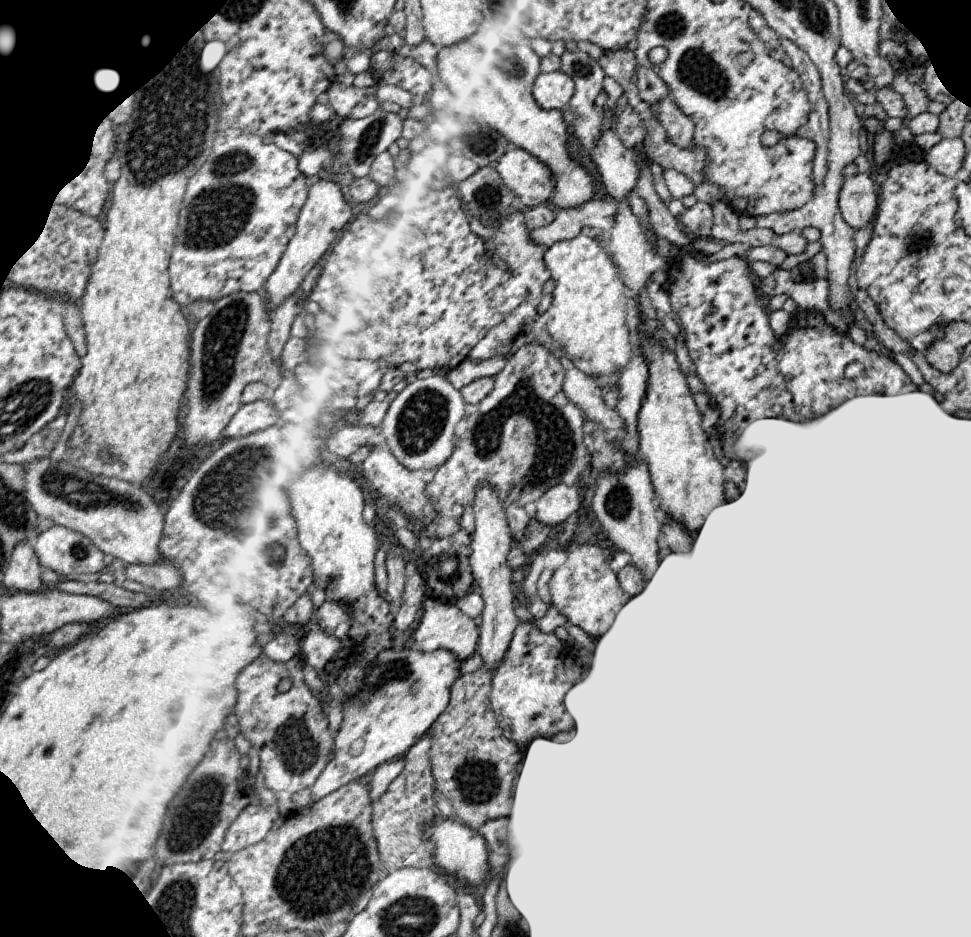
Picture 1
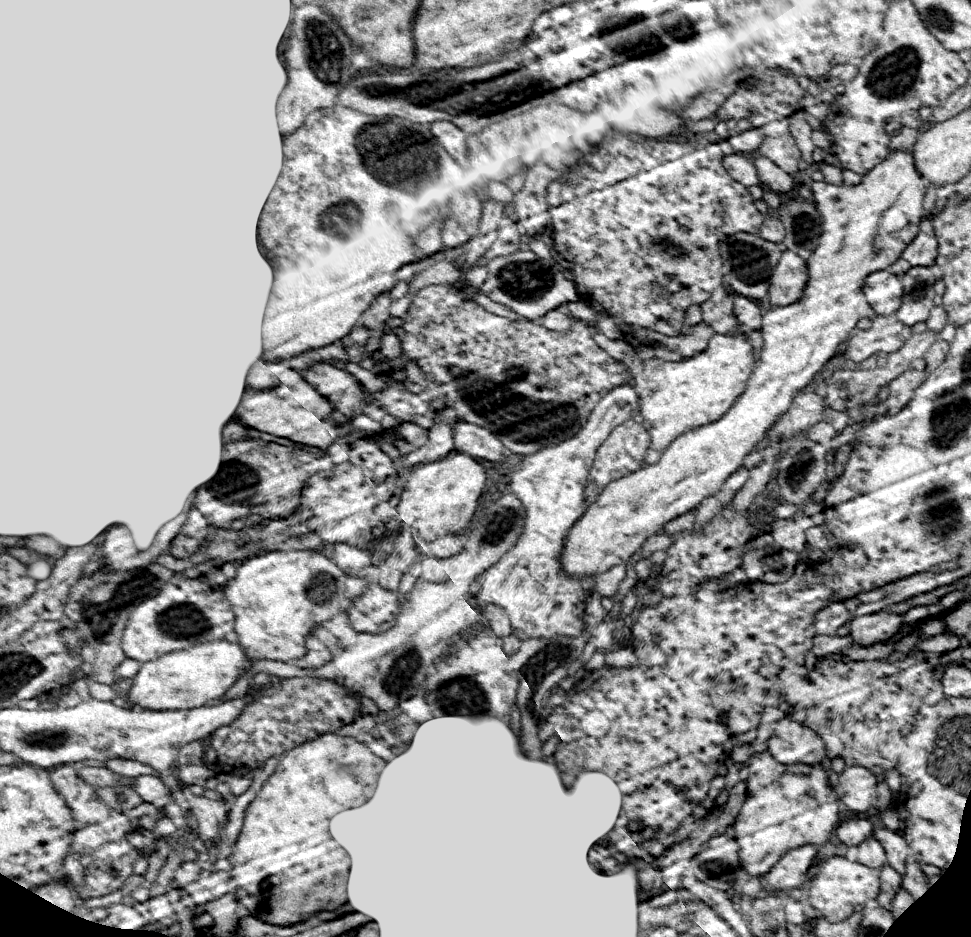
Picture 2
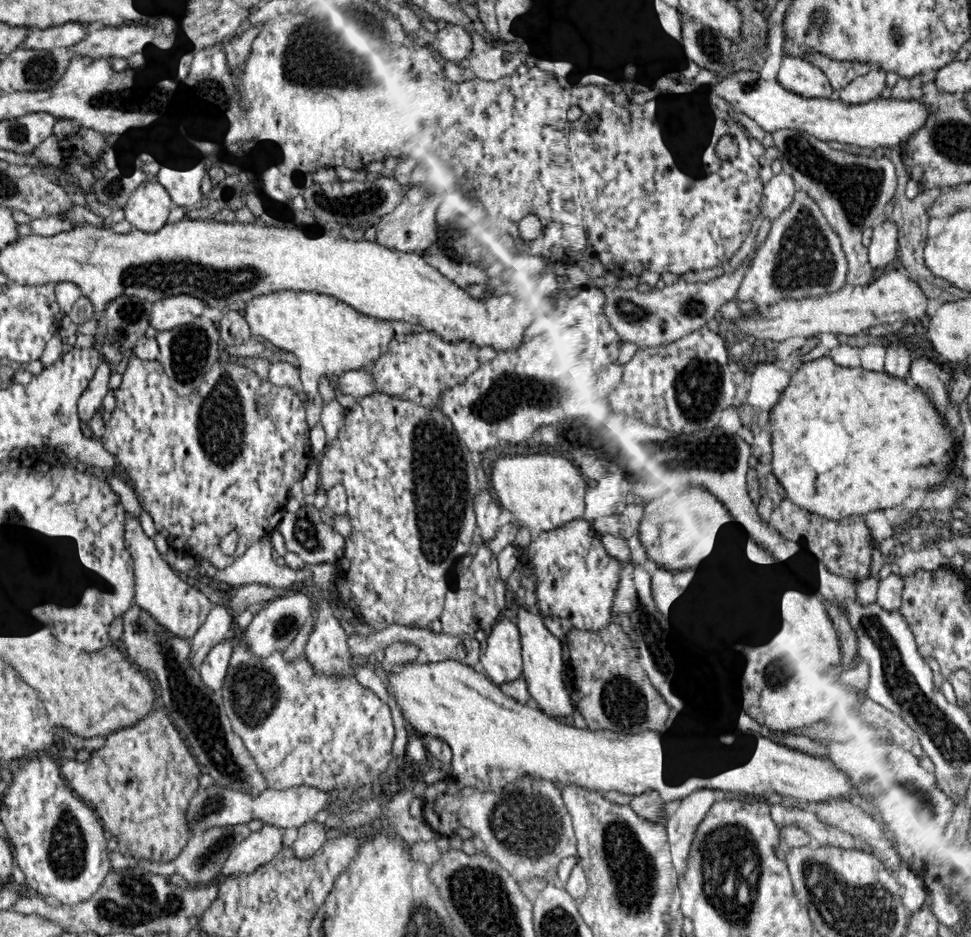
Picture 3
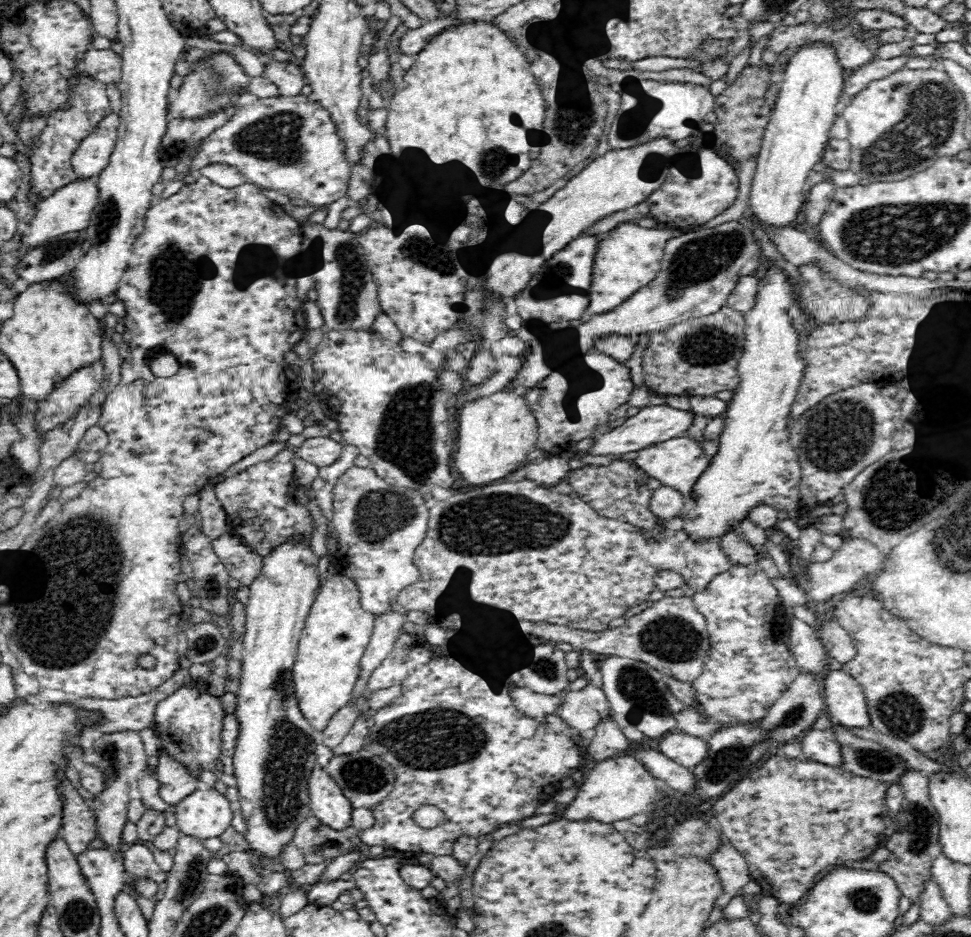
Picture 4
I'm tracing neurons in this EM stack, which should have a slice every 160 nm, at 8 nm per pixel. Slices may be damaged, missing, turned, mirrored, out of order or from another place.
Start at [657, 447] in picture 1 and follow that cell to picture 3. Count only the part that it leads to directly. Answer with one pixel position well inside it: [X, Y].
[224, 264]

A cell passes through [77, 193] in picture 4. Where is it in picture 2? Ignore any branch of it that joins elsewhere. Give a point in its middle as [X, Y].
[788, 872]

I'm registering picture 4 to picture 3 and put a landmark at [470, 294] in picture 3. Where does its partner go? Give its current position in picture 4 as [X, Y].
[303, 487]

